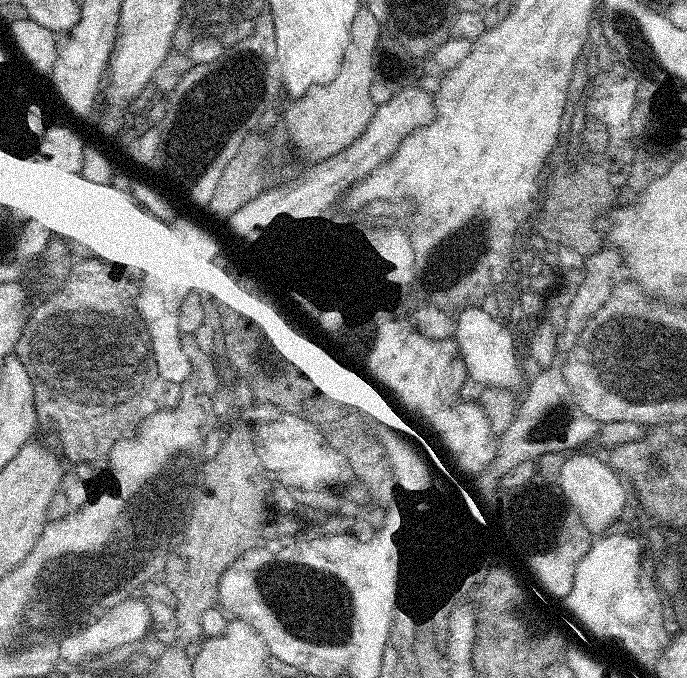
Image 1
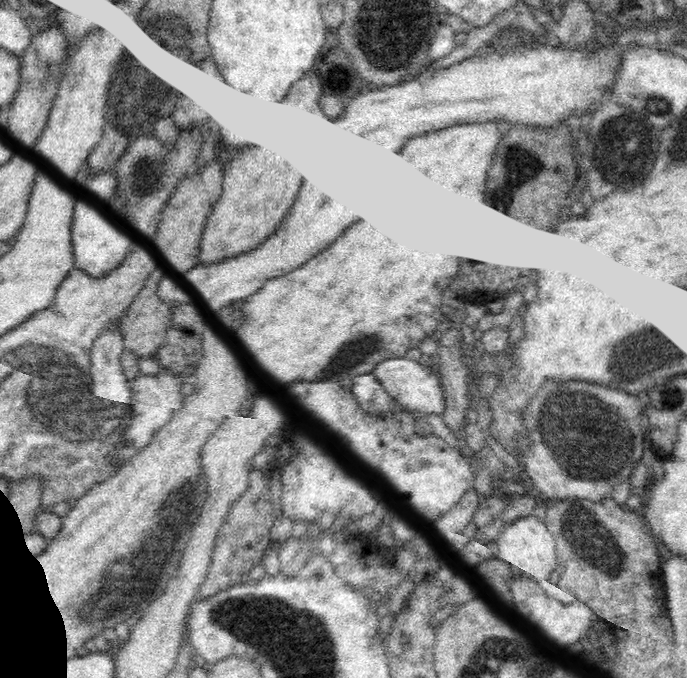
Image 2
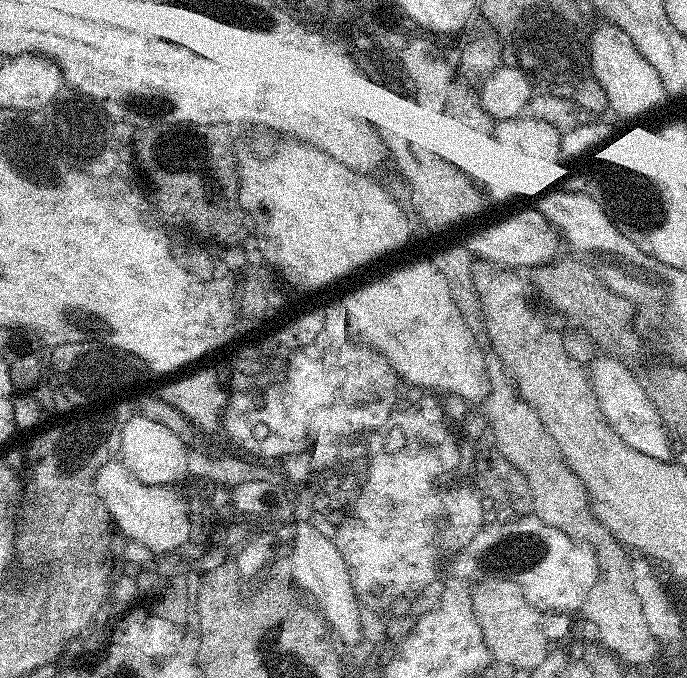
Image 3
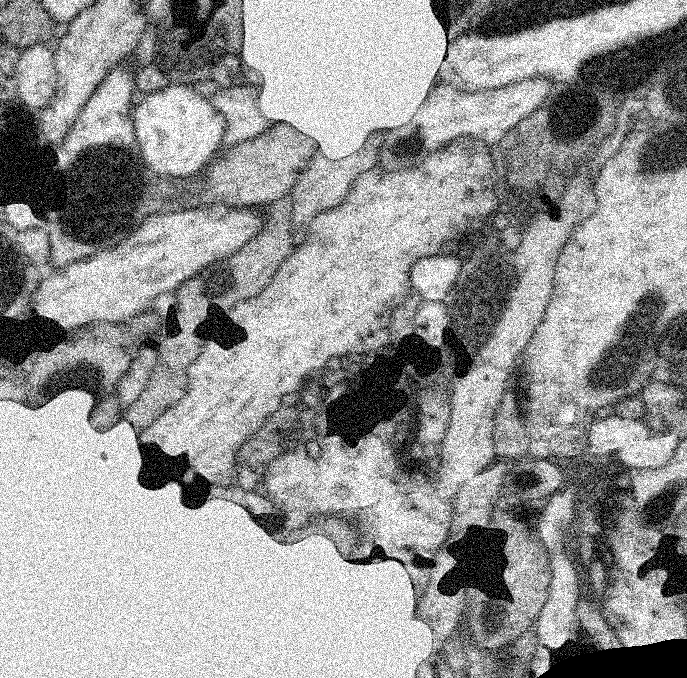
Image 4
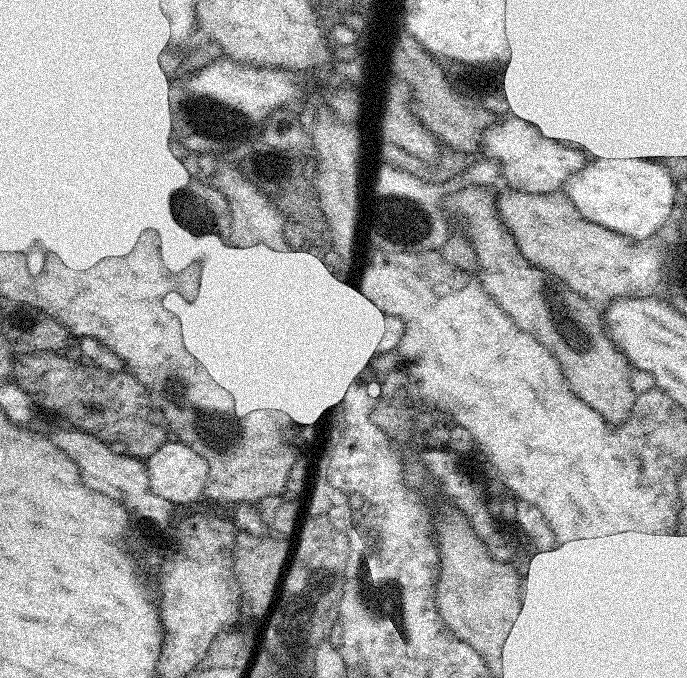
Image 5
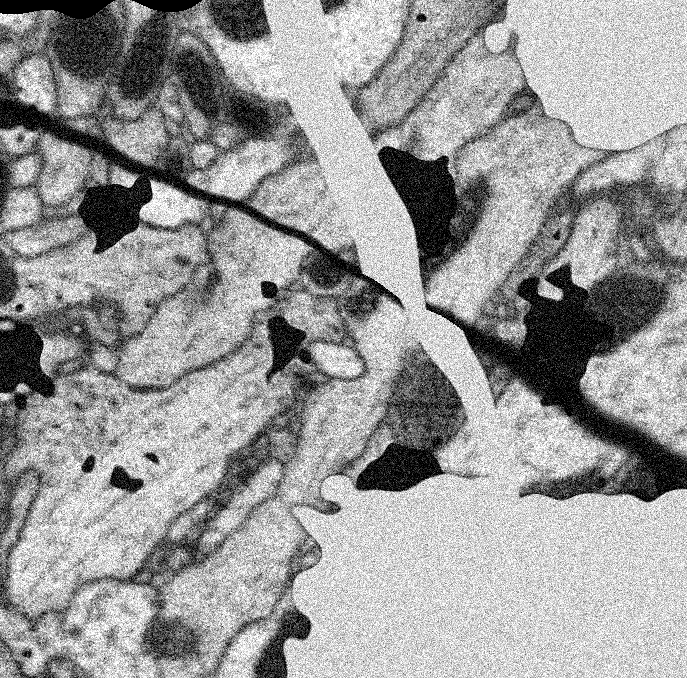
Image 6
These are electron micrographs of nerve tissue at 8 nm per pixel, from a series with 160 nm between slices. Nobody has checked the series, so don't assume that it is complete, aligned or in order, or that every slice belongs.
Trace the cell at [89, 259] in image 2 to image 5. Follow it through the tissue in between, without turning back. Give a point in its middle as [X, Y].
[620, 191]

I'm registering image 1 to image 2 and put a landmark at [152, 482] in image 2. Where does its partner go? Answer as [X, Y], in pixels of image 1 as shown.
[158, 444]

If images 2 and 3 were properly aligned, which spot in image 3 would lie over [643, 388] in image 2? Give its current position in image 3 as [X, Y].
[54, 334]

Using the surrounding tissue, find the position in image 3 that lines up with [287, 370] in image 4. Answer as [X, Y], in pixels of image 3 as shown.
[456, 396]

